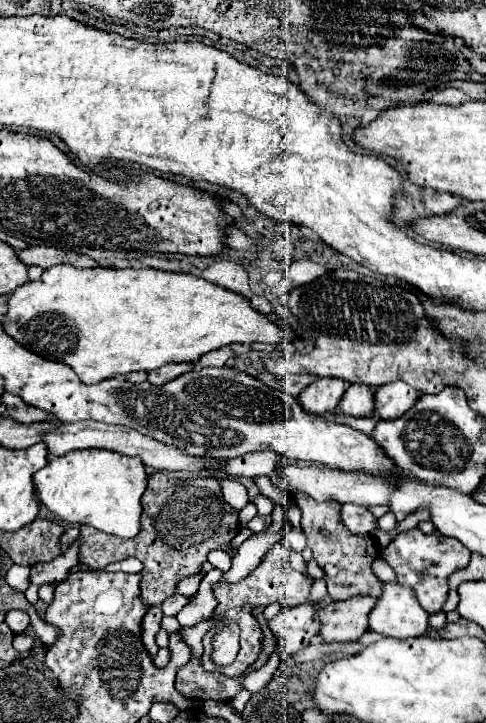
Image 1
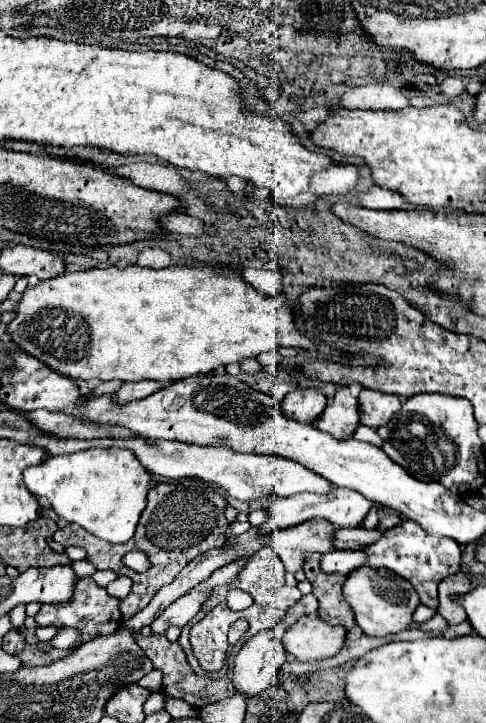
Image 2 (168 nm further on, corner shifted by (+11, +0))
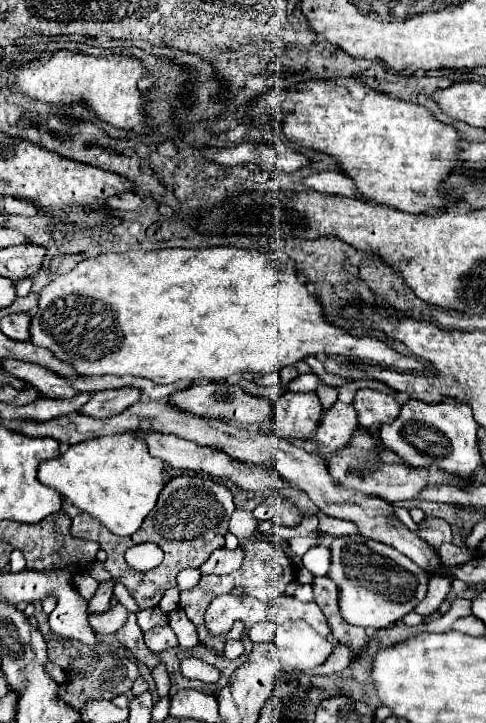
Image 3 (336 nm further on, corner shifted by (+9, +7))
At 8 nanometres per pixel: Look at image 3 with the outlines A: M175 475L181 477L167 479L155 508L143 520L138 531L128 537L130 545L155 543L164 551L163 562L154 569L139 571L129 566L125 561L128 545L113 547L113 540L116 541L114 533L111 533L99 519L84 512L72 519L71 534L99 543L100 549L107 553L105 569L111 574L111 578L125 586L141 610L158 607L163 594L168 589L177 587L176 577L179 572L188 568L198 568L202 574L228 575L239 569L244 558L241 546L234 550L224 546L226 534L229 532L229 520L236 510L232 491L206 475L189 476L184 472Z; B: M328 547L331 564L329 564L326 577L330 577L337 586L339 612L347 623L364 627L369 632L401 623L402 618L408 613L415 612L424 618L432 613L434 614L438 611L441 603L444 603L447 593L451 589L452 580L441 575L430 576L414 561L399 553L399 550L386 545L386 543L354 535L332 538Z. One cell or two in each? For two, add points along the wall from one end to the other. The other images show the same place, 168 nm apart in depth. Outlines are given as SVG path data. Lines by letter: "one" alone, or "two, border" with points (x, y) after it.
A: two, border (224, 546), (217, 548), (197, 567)
B: two, border (430, 576), (427, 581), (426, 593), (414, 607), (414, 611)

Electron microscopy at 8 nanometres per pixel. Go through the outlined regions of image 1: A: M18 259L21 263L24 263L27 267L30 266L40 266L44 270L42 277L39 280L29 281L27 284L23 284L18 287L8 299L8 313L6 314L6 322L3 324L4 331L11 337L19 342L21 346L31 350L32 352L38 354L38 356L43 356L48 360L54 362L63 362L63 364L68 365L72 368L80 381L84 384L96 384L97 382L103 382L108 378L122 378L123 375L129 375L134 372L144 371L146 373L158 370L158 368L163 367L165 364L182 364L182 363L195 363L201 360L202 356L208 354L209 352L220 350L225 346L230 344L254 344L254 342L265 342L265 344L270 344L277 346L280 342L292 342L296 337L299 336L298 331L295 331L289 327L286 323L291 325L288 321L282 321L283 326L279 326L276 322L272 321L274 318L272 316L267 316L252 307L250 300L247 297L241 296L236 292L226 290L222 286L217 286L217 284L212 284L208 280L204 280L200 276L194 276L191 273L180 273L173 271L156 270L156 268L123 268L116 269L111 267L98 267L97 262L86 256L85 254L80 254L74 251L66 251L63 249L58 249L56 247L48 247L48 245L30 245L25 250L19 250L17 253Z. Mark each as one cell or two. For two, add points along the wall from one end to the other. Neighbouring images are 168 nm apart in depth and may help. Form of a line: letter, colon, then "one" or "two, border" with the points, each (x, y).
A: two, border (97, 266), (79, 268), (67, 263), (61, 263), (51, 265), (44, 270)

